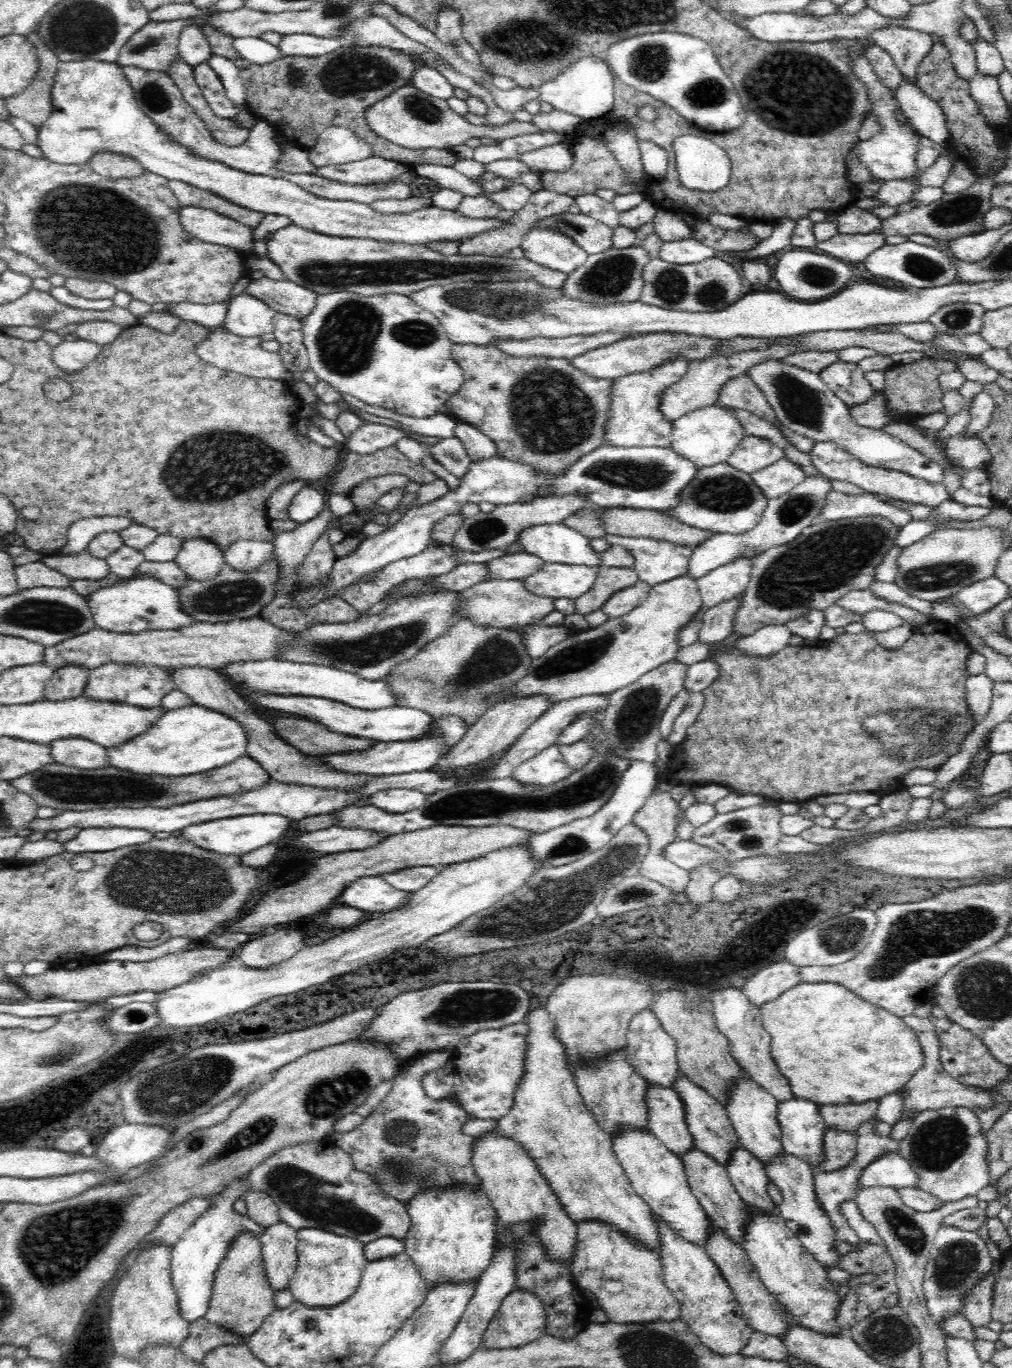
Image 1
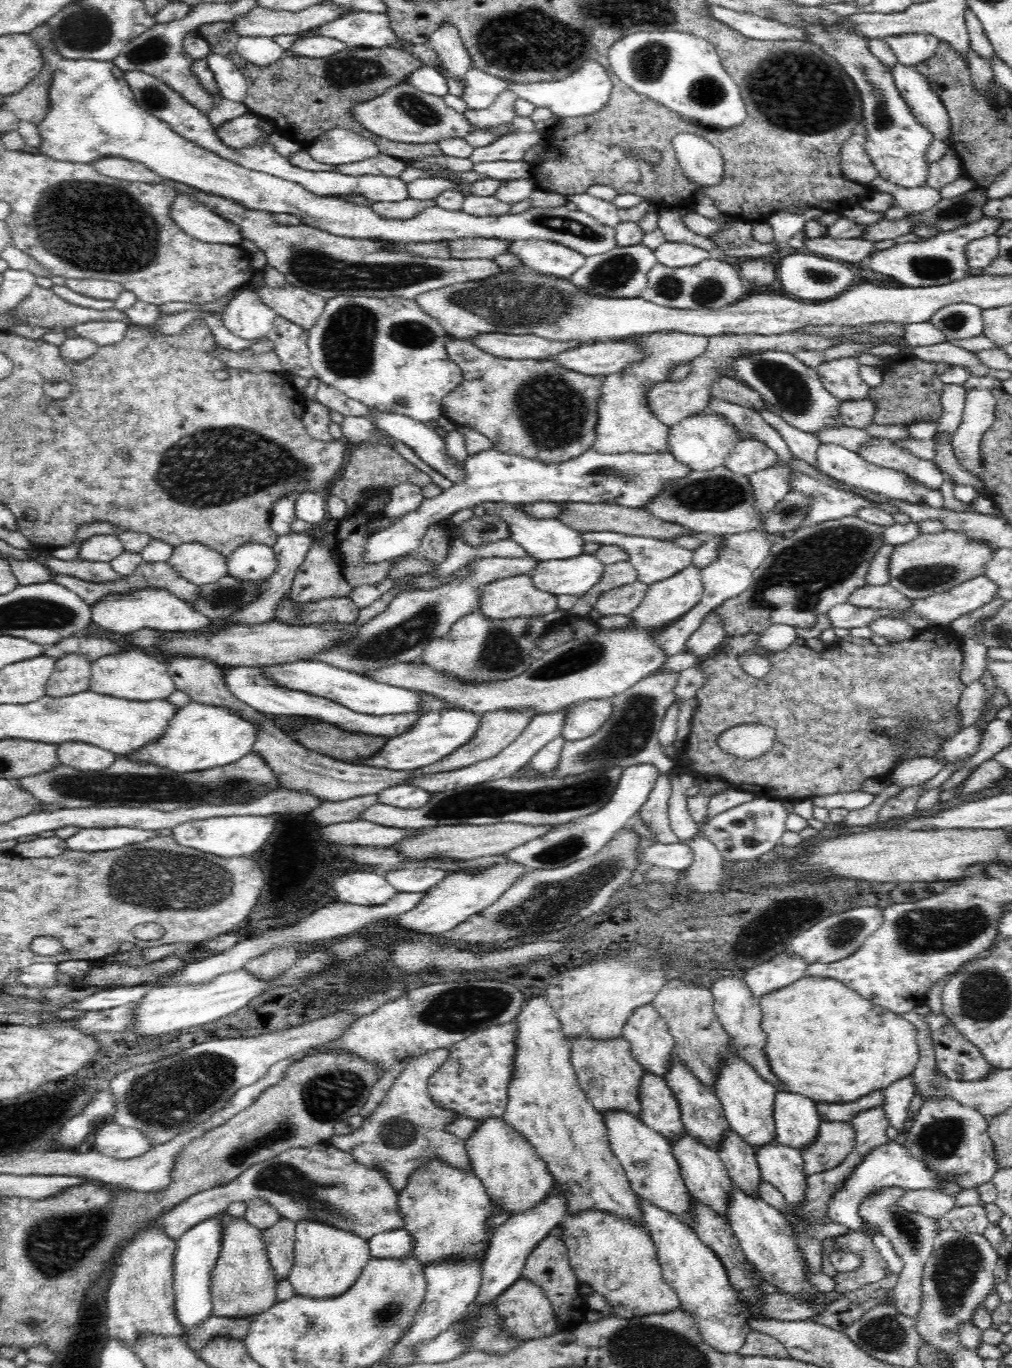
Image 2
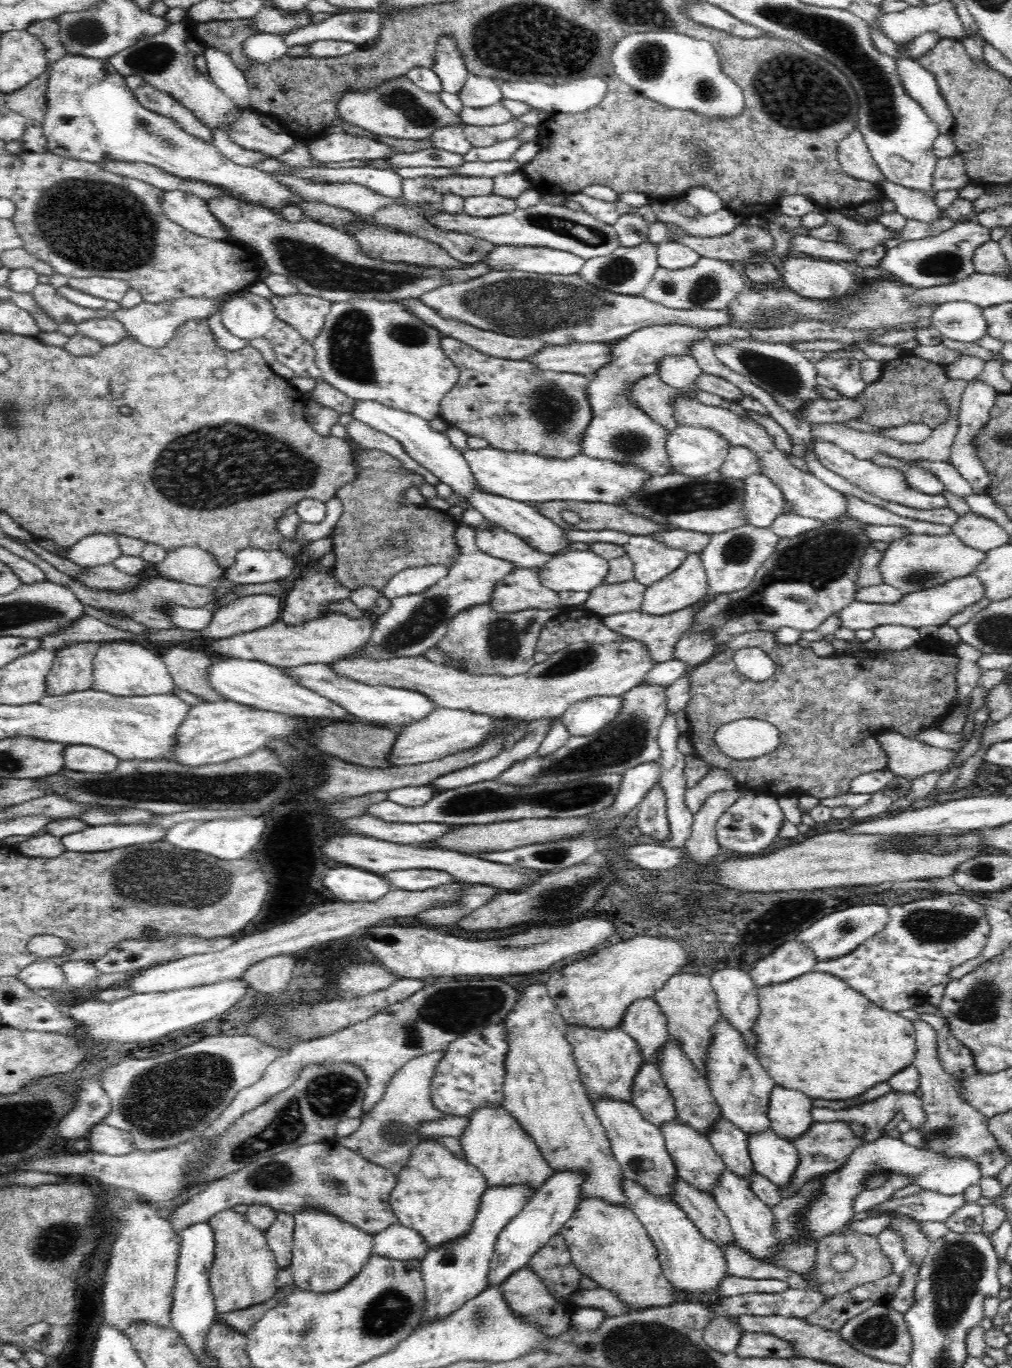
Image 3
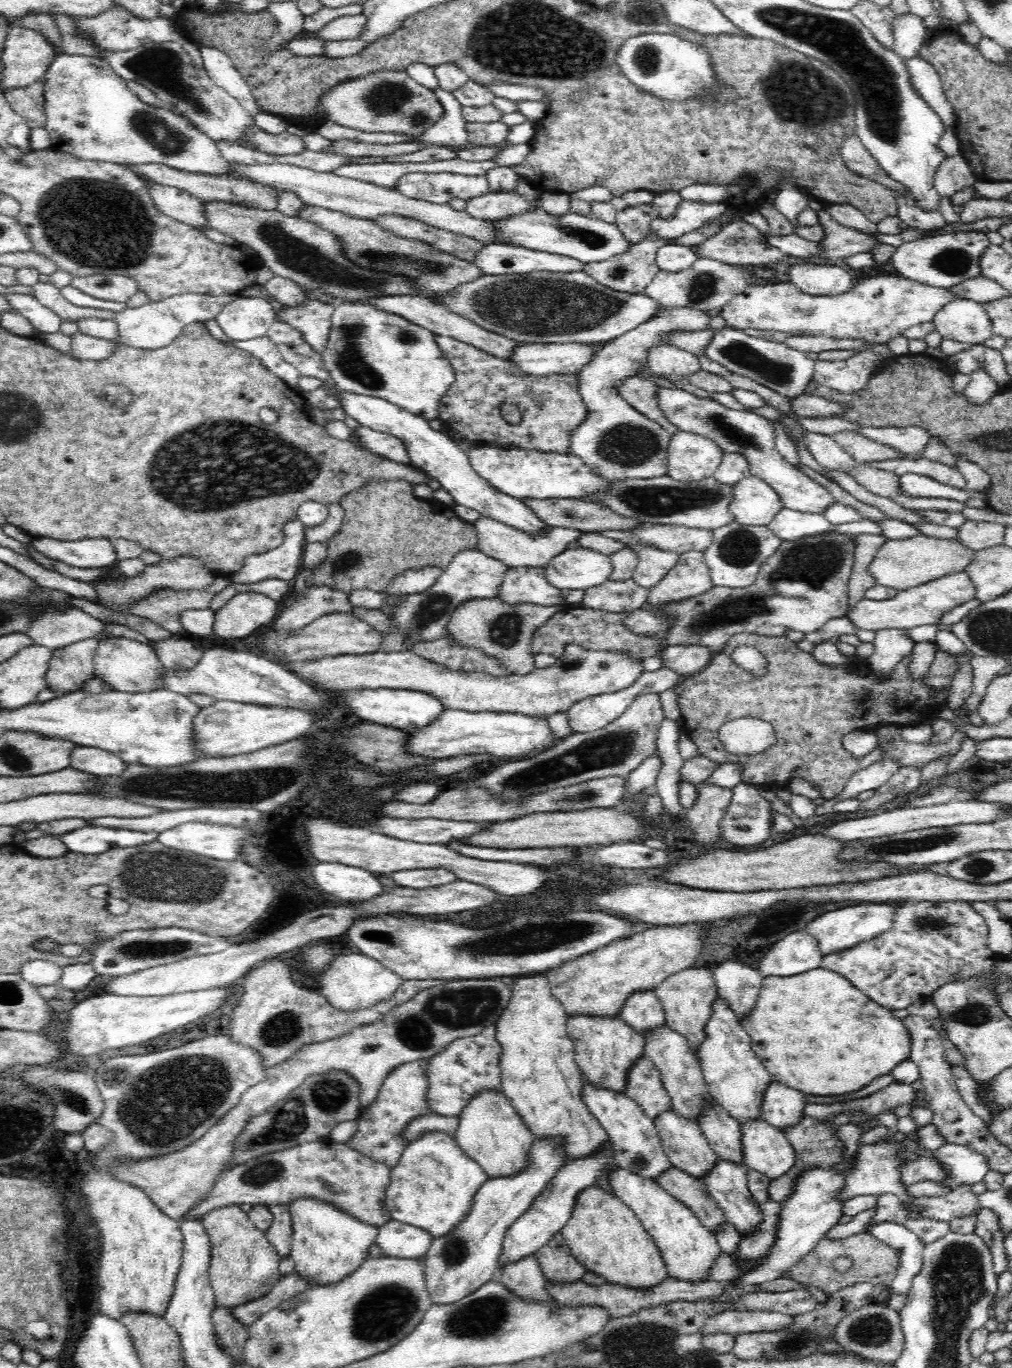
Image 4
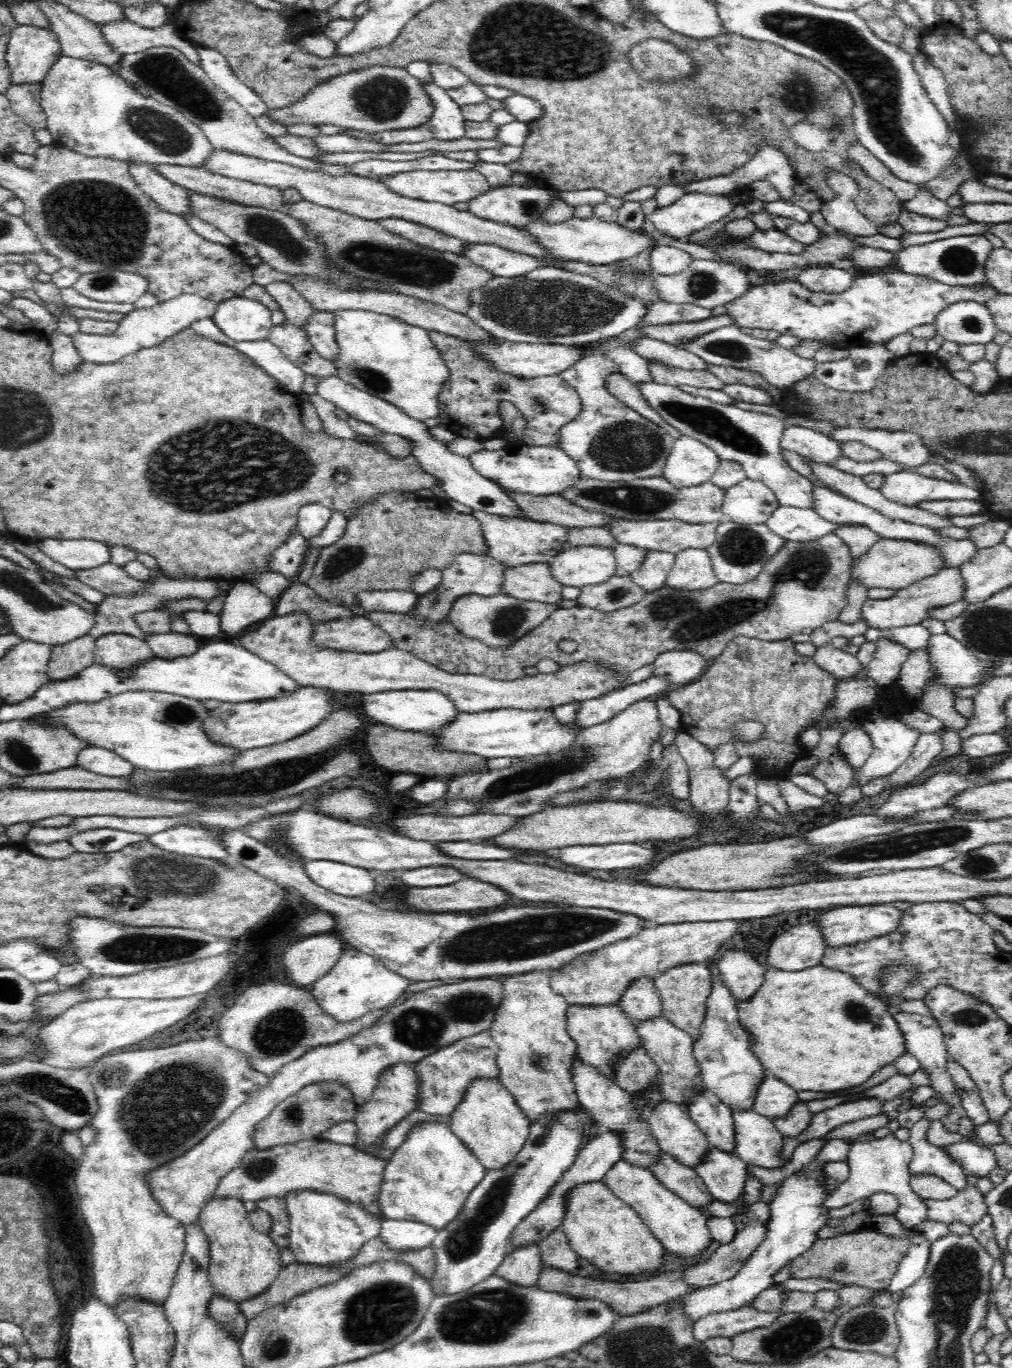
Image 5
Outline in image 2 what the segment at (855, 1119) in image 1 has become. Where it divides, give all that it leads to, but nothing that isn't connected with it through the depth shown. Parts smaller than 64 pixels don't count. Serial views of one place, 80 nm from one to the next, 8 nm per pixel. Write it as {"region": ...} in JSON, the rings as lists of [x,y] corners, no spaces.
{"region":[[[878,1089],[859,1099],[847,1103],[825,1103],[817,1102],[816,1106],[820,1116],[826,1117],[828,1121],[850,1121],[855,1114],[863,1110],[884,1103],[884,1089]]]}

